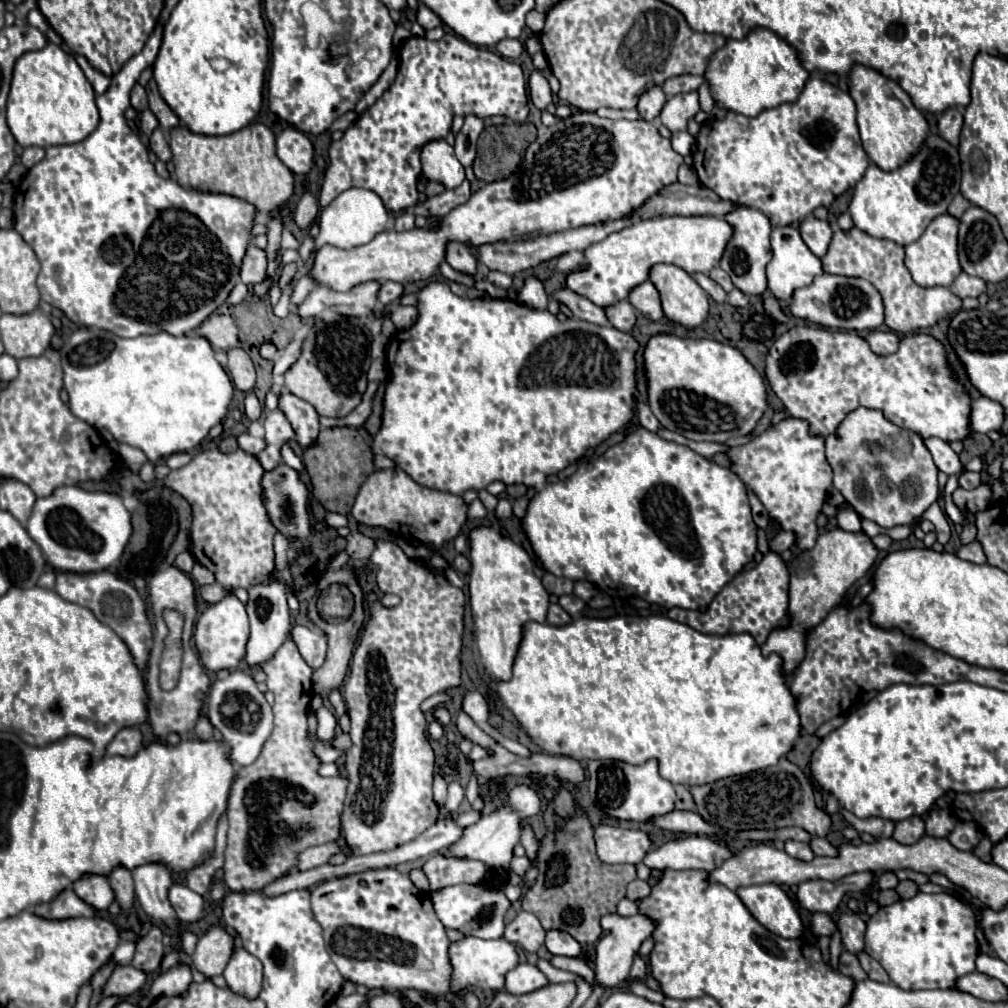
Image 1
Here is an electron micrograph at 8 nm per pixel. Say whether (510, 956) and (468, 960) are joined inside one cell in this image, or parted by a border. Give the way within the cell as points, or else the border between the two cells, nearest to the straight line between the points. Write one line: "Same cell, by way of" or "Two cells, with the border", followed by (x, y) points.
Same cell, by way of (475, 959)

